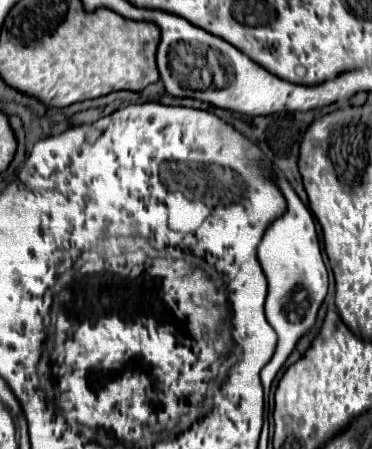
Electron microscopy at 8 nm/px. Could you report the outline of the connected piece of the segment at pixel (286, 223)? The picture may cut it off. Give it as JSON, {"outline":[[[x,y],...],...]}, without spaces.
{"outline":[[[282,176],[276,178],[280,190],[284,192],[284,198],[288,202],[288,210],[280,220],[274,220],[260,246],[258,246],[258,260],[268,280],[268,298],[266,298],[266,318],[270,326],[278,334],[278,348],[272,356],[272,360],[262,370],[262,382],[268,386],[276,378],[278,370],[284,366],[288,356],[292,354],[296,342],[316,324],[318,310],[326,298],[328,292],[328,270],[324,266],[318,234],[314,226],[314,218],[310,210],[304,206],[304,202],[298,198],[298,194],[288,186],[288,180]]]}

